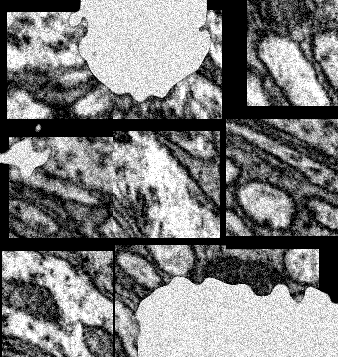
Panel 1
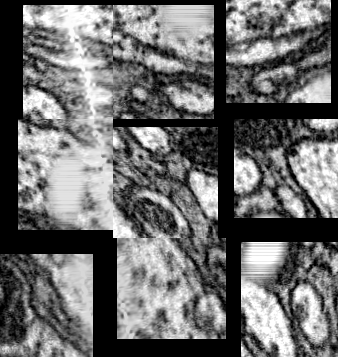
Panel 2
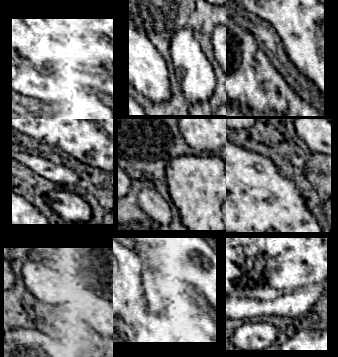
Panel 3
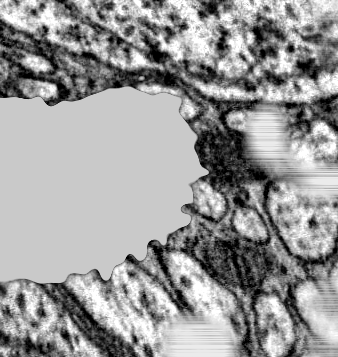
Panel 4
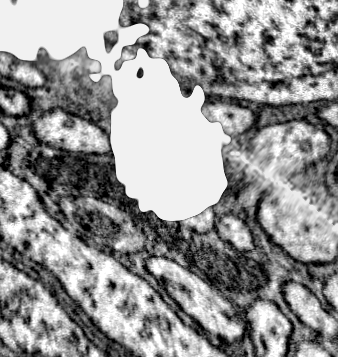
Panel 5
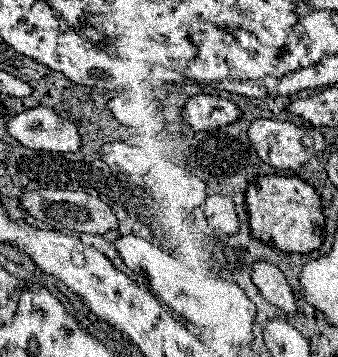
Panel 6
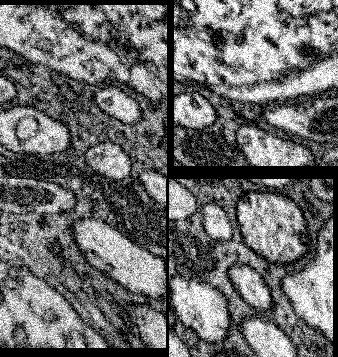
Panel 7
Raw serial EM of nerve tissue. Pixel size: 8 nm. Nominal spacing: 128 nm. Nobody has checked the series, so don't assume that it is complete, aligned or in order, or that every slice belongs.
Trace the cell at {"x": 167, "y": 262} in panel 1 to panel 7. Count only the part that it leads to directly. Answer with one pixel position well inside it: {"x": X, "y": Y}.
{"x": 107, "y": 158}

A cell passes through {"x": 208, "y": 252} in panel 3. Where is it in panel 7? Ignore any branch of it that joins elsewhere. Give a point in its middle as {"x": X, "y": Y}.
{"x": 135, "y": 270}

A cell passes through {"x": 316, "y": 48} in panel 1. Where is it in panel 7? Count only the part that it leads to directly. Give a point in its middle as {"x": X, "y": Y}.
{"x": 200, "y": 308}

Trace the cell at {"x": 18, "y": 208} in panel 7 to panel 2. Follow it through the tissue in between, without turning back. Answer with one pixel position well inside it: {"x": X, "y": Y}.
{"x": 160, "y": 217}

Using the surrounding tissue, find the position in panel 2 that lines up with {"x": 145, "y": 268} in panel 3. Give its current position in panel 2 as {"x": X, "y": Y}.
{"x": 157, "y": 240}

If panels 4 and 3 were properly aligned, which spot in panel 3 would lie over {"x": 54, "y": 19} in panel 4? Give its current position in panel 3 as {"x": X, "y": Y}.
{"x": 66, "y": 135}

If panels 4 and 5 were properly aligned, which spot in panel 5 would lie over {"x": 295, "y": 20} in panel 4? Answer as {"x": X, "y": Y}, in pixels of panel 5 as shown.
{"x": 294, "y": 28}

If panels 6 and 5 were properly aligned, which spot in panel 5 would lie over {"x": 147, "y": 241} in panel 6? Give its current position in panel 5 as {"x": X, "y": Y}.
{"x": 150, "y": 254}

